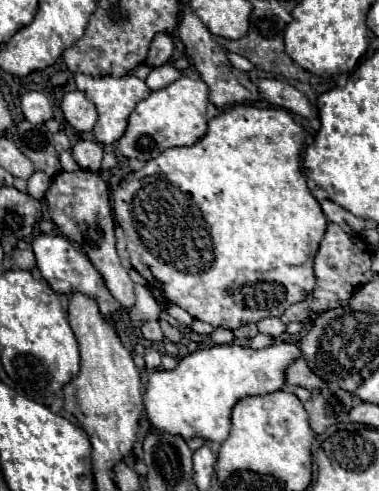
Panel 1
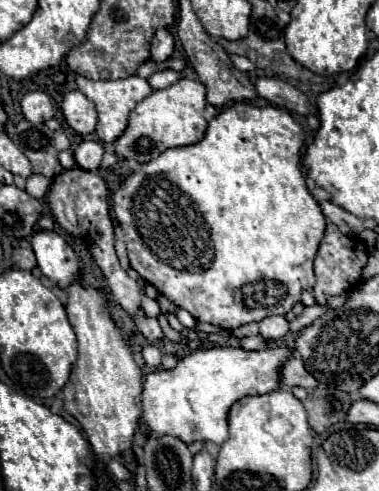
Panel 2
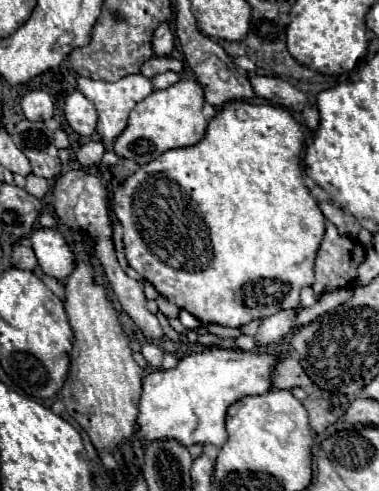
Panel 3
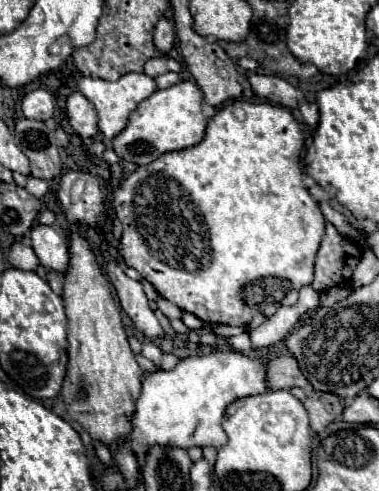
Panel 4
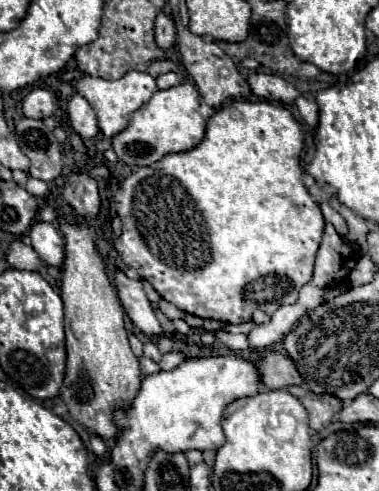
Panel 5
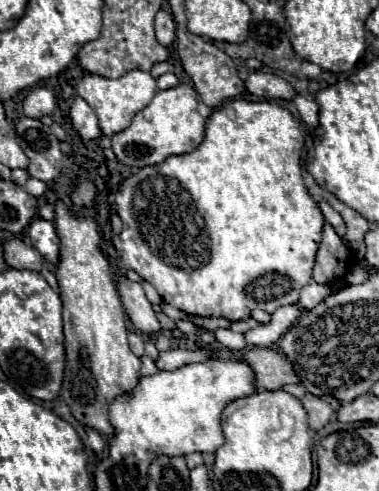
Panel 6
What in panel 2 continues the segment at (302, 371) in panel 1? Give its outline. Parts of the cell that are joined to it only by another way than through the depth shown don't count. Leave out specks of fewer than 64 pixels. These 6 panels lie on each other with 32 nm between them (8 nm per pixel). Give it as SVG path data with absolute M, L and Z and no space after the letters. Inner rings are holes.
M290 356L284 366L280 368L280 388L282 390L290 390L294 386L300 386L300 388L306 388L306 390L312 390L318 386L318 382L306 372L300 356Z

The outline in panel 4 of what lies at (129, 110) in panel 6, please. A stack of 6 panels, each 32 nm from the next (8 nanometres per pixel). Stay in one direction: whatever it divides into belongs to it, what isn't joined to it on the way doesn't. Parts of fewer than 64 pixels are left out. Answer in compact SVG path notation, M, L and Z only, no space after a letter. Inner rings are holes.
M128 72L116 82L108 82L108 80L100 80L100 78L88 78L88 76L82 76L78 80L78 92L82 92L88 98L88 102L94 104L94 108L98 112L98 130L108 140L112 140L116 134L120 134L126 128L130 112L134 112L140 102L144 102L148 96L152 96L154 90L156 90L154 78L146 76L144 72Z

